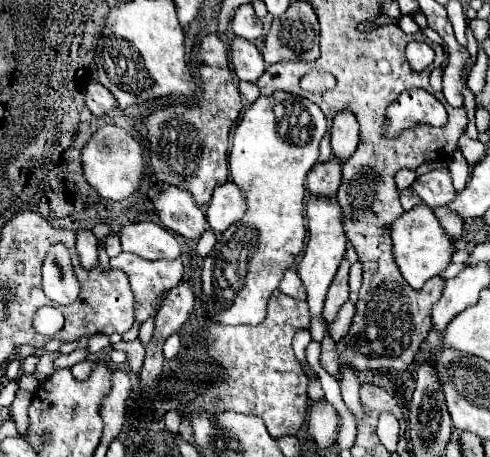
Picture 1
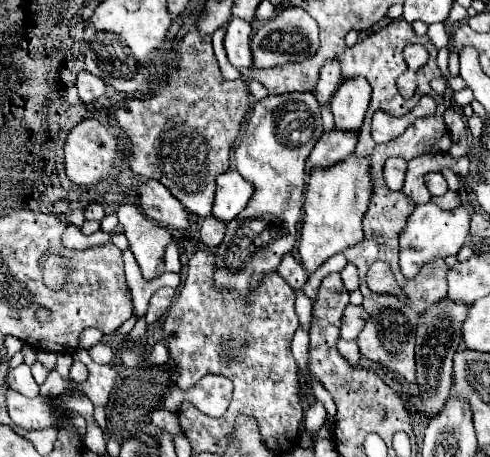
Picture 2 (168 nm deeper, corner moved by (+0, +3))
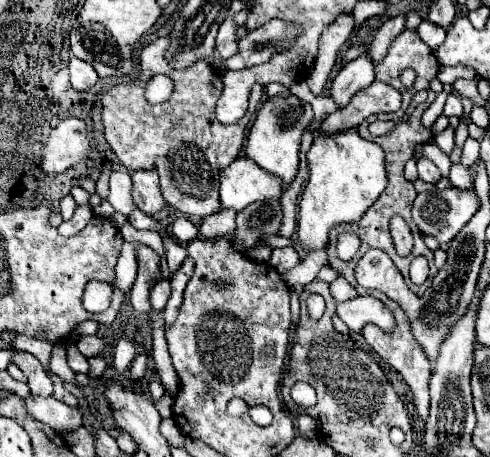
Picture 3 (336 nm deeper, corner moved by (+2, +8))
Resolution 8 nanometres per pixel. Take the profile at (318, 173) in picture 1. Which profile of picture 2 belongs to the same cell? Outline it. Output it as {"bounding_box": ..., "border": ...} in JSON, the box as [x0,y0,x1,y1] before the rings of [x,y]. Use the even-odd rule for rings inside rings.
{"bounding_box":[306,131,358,169],"border":[[[330,131],[320,137],[320,141],[314,147],[314,153],[310,153],[306,161],[306,169],[318,169],[318,167],[332,167],[340,163],[342,159],[350,157],[356,147],[358,133],[346,133],[346,131]]]}

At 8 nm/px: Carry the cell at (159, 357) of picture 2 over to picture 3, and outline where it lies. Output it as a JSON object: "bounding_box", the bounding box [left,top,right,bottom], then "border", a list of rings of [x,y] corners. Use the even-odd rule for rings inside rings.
{"bounding_box":[128,354,148,384],"border":[[[138,354],[138,356],[132,360],[132,364],[130,364],[130,368],[128,368],[128,376],[130,376],[130,380],[132,380],[134,384],[142,382],[142,378],[144,378],[144,374],[146,374],[146,362],[148,362],[148,356],[146,356],[146,354]]]}

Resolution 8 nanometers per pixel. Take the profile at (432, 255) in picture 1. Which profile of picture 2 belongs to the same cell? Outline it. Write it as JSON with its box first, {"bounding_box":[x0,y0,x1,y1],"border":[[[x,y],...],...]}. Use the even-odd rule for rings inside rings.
{"bounding_box":[400,203,470,279],"border":[[[434,203],[426,205],[416,205],[412,215],[408,217],[406,229],[400,235],[400,269],[406,279],[414,279],[422,265],[436,261],[436,259],[446,259],[450,255],[456,255],[466,237],[468,237],[468,225],[470,225],[470,215],[466,207],[458,207],[454,211],[442,211]]]}

